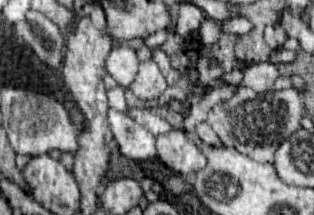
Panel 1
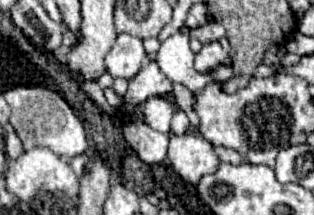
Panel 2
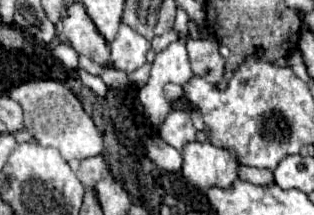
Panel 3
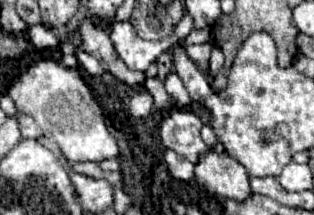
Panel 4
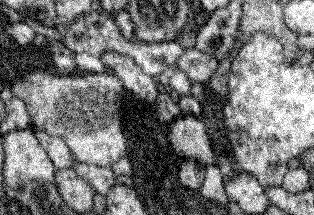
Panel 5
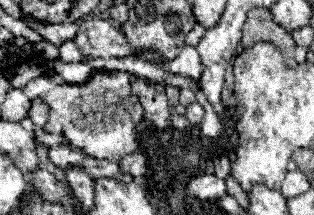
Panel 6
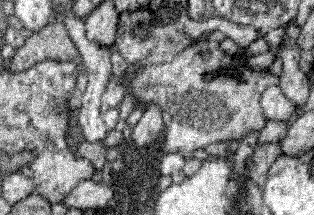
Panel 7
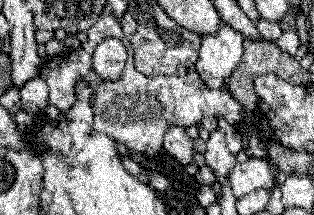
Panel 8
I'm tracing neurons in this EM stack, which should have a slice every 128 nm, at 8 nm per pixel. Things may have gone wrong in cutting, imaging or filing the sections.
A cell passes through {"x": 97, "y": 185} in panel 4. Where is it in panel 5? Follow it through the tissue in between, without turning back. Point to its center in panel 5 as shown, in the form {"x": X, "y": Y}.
{"x": 77, "y": 194}

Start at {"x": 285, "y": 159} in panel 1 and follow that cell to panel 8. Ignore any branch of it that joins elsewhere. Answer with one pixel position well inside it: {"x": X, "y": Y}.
{"x": 297, "y": 192}

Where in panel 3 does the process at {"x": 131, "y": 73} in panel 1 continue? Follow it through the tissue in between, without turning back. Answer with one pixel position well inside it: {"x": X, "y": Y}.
{"x": 128, "y": 51}

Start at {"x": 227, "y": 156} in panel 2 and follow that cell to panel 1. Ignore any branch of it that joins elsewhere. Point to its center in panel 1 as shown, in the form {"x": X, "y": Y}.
{"x": 204, "y": 132}

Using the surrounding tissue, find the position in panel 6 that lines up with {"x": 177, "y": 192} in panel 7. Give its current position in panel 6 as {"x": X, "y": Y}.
{"x": 136, "y": 192}

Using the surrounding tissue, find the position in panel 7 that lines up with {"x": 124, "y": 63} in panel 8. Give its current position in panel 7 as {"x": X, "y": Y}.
{"x": 189, "y": 63}

